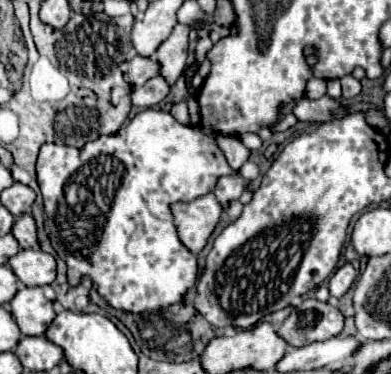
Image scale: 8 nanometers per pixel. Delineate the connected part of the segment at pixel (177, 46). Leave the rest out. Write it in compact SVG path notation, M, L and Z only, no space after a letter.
M177 23L173 33L159 45L155 59L161 63L161 75L169 85L177 81L187 65L187 45L189 45L189 25Z

